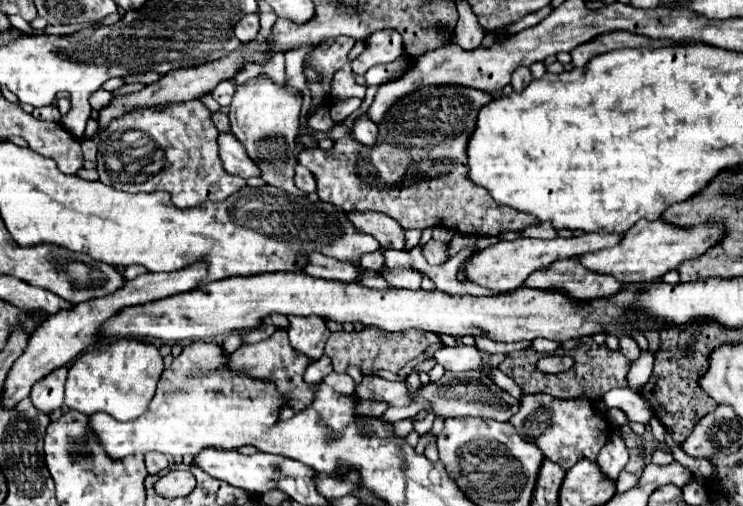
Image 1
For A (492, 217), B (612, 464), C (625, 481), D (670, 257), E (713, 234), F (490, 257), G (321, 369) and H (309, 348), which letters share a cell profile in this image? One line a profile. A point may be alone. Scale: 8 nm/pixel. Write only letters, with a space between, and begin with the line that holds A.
A
B
C
D E
F
G
H

